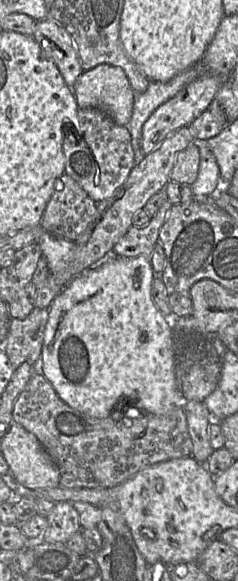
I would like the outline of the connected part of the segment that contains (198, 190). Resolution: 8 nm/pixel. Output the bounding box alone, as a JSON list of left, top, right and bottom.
[191,139,221,197]

